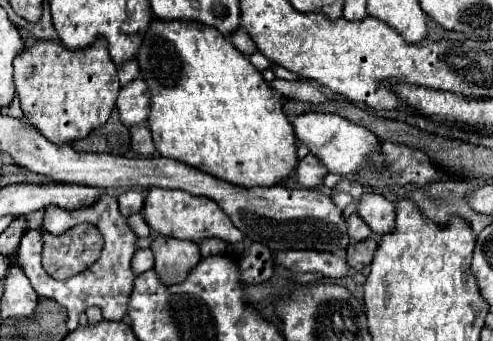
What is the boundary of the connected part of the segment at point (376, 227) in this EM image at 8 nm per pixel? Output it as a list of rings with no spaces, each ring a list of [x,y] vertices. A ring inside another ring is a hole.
[[[364,194],[358,200],[358,214],[374,234],[390,234],[394,228],[394,204],[378,194]]]

